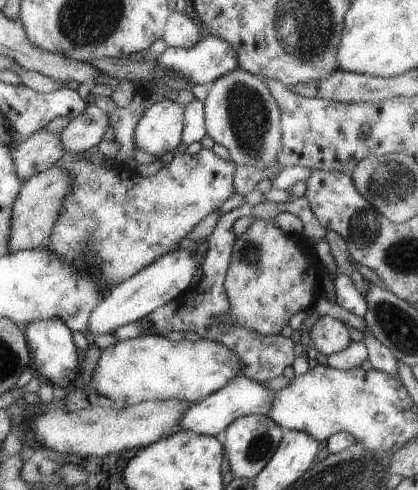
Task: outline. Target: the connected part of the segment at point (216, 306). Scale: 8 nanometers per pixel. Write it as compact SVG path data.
M265 201L257 205L244 202L239 207L221 214L209 237L204 239L207 243L207 253L200 265L202 271L200 280L188 287L180 296L174 297L167 304L160 305L159 308L155 308L147 316L139 319L141 327L147 329L147 334L163 336L169 331L193 331L203 339L229 346L229 349L235 351L240 357L241 376L252 378L253 381L265 382L281 375L283 369L290 365L294 358L294 343L291 338L283 337L280 334L261 335L251 329L247 331L245 327L225 324L220 319L223 313L227 313L231 309L225 293L224 277L236 236L231 229L233 221L238 217L249 217L249 215L254 216L255 219L273 219L279 213L281 212L277 208L277 203Z

